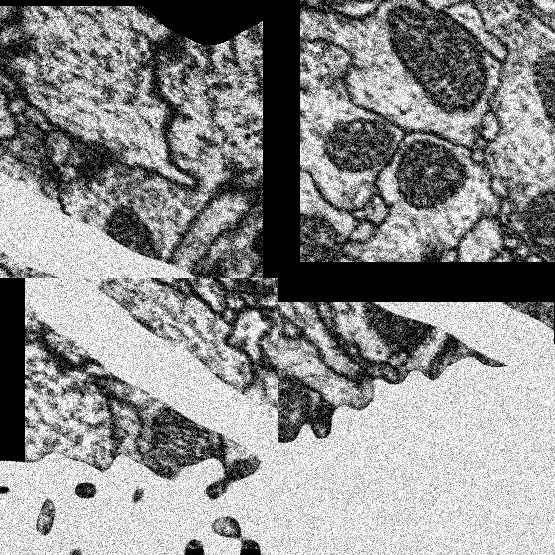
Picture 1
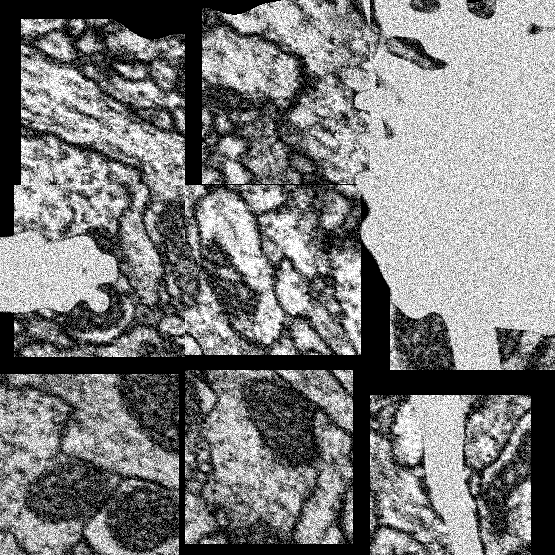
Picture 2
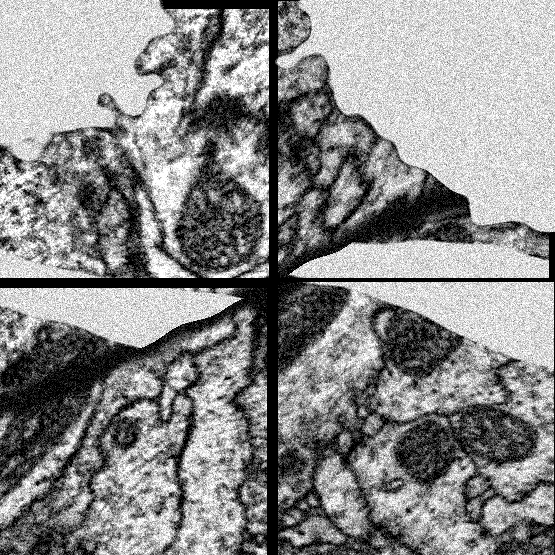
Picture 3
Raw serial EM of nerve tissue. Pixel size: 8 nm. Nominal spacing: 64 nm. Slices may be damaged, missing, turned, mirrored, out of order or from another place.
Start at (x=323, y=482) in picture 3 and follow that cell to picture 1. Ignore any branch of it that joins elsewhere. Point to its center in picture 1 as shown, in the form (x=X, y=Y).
(x=477, y=250)

